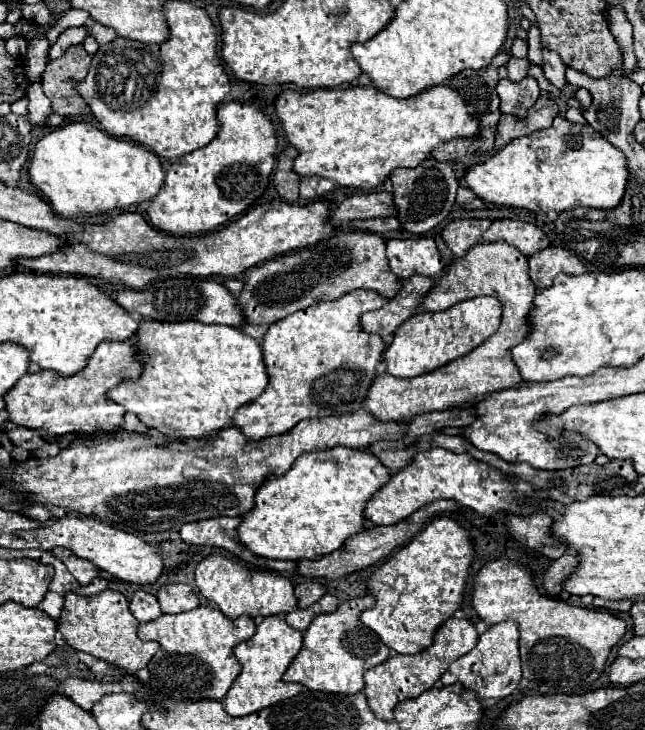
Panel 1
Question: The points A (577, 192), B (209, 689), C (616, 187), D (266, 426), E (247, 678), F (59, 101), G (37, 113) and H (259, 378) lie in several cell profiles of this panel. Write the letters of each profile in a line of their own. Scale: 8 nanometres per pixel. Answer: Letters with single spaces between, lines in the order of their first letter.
A C
B
D
E
F
G
H

